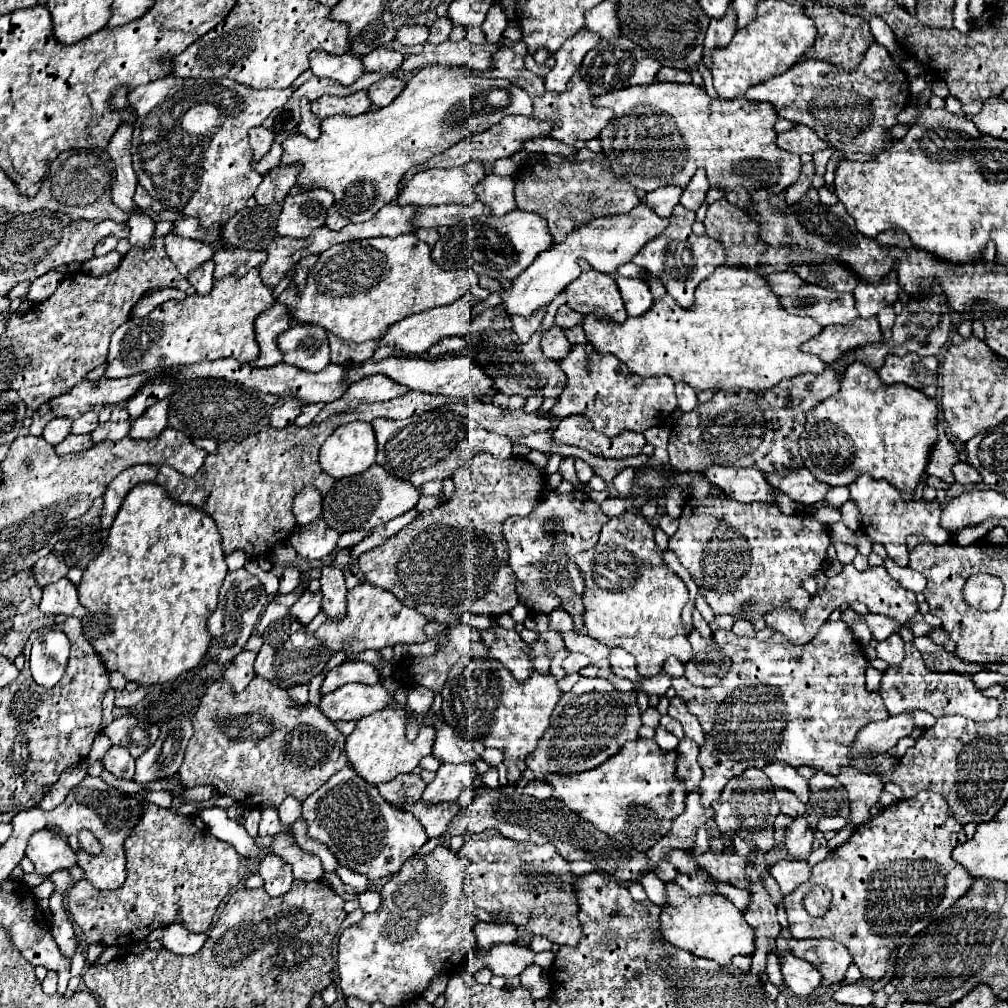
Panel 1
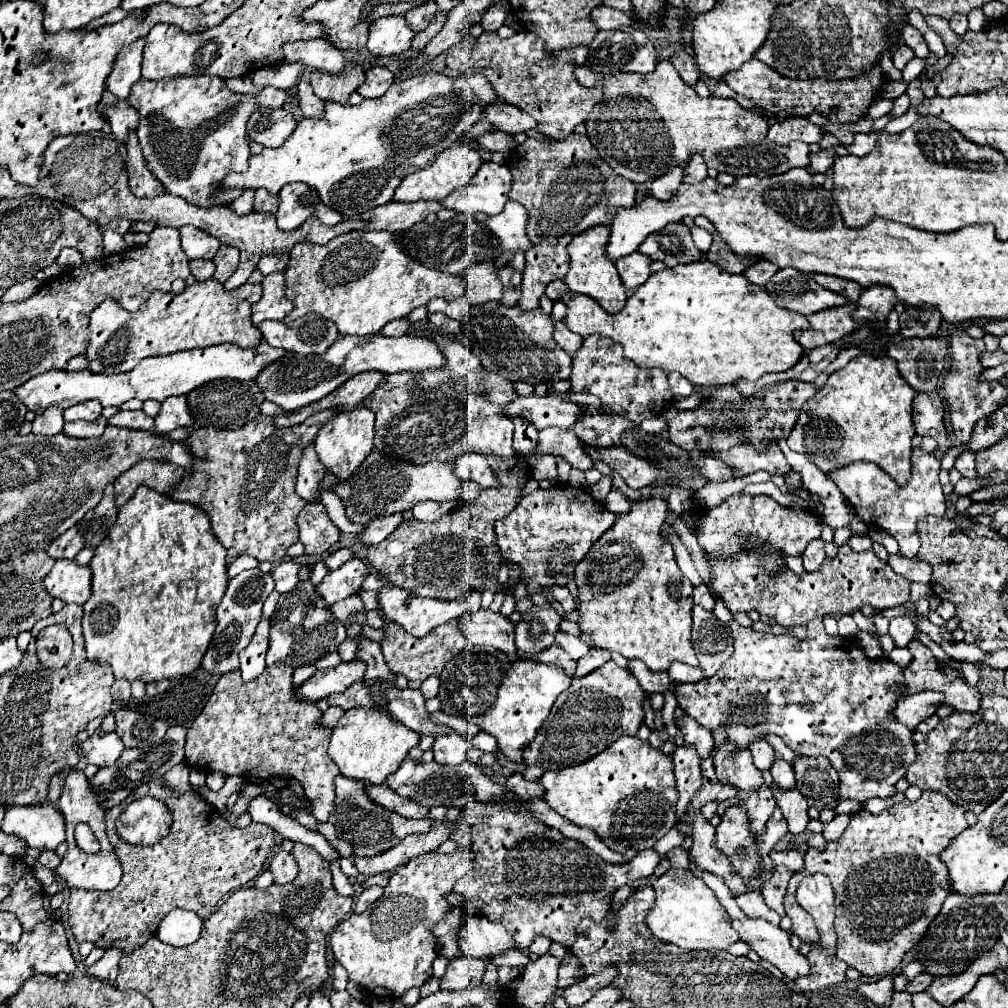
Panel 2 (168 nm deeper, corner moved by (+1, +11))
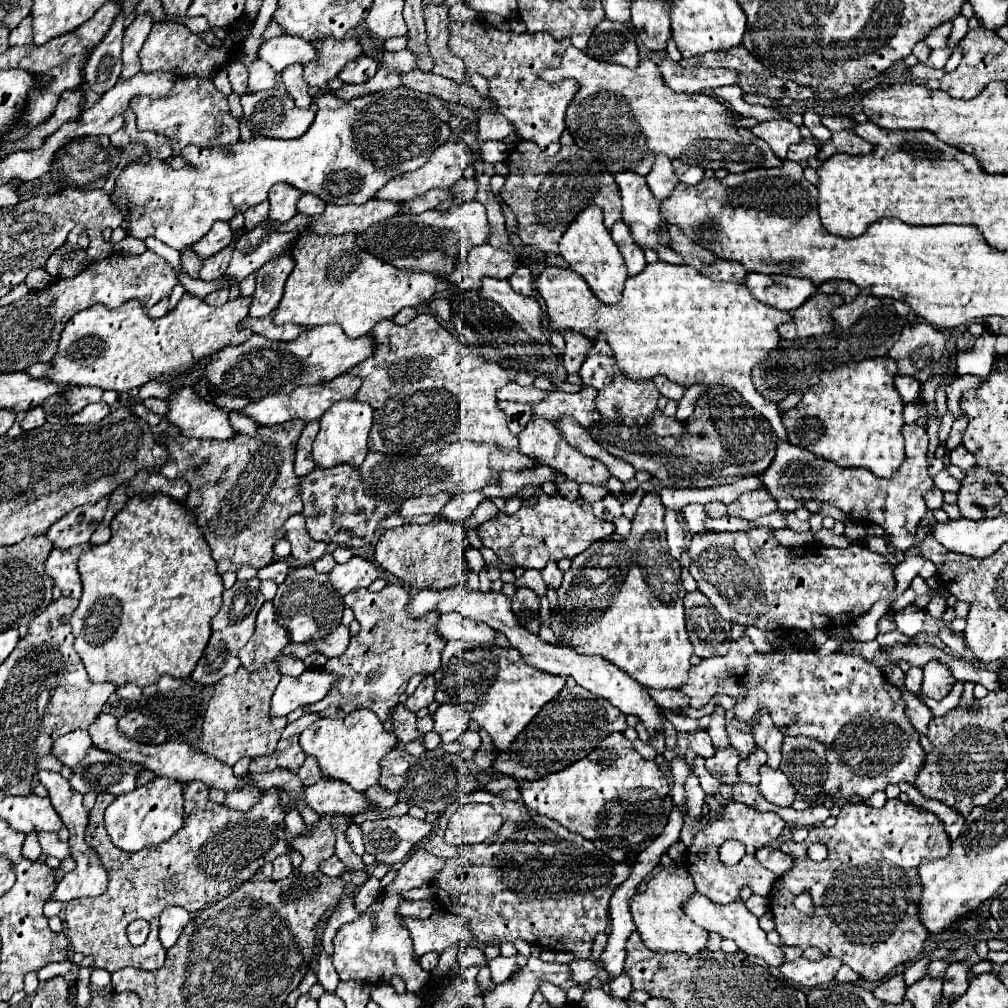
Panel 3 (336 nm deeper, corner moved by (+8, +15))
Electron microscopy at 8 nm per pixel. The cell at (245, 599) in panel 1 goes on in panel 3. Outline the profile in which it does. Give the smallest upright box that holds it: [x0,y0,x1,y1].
[190,577,264,685]

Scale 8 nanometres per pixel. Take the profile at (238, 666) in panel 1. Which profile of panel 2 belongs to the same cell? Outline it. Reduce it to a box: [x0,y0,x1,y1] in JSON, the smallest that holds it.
[239,619,269,681]

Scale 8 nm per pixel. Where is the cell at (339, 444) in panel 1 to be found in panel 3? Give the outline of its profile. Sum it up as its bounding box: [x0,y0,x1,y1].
[312,401,372,467]

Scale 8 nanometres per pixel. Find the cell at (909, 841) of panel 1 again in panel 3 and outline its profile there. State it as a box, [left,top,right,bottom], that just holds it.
[770,799,952,981]

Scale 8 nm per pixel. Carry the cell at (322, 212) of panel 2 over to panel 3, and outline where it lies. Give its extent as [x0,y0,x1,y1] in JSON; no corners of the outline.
[298,193,326,215]

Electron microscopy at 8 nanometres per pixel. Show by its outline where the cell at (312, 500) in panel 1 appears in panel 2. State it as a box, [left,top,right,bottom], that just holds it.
[297,443,327,501]

